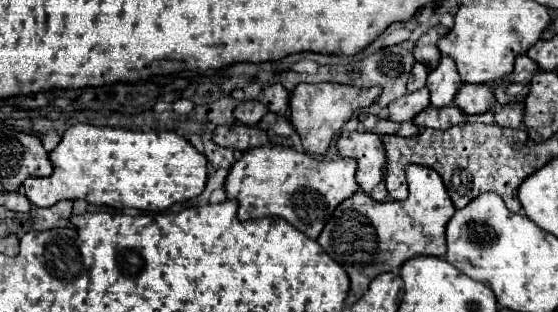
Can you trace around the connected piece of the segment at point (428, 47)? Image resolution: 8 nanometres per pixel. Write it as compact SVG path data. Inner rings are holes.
M435 25L433 29L429 29L429 31L415 43L413 55L415 55L415 59L417 59L419 63L427 65L429 71L431 71L431 69L437 65L437 61L441 59L441 51L439 51L439 47L437 47L437 41L439 41L441 37L445 37L447 33L449 33L447 27Z

